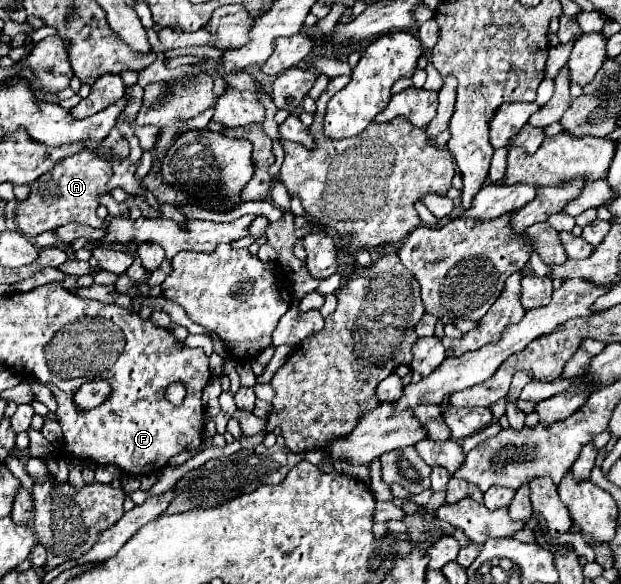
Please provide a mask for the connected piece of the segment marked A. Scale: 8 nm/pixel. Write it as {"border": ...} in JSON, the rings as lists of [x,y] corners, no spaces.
{"border":[[[78,152],[70,158],[64,158],[54,166],[52,174],[42,174],[32,186],[30,186],[30,196],[26,200],[18,202],[16,208],[16,226],[18,230],[34,238],[42,232],[54,230],[56,226],[68,224],[68,222],[80,222],[88,224],[92,228],[100,228],[104,224],[102,218],[98,218],[96,208],[98,208],[98,198],[100,194],[106,194],[106,184],[112,178],[112,164],[98,158],[94,152]]]}

